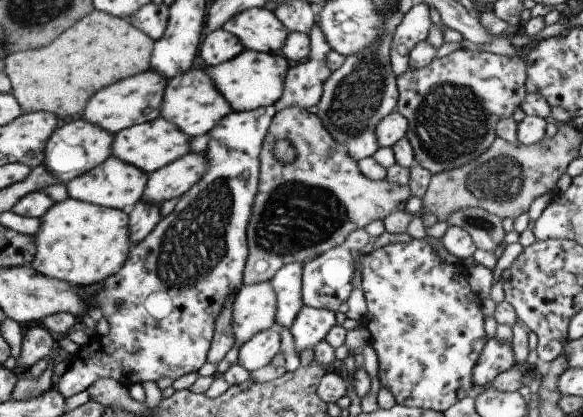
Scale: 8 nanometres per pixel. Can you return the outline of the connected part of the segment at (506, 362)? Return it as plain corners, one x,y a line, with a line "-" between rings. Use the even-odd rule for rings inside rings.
492,337
475,362
472,372
473,386
490,386
498,373
514,366
516,366
516,362
511,343
501,343

